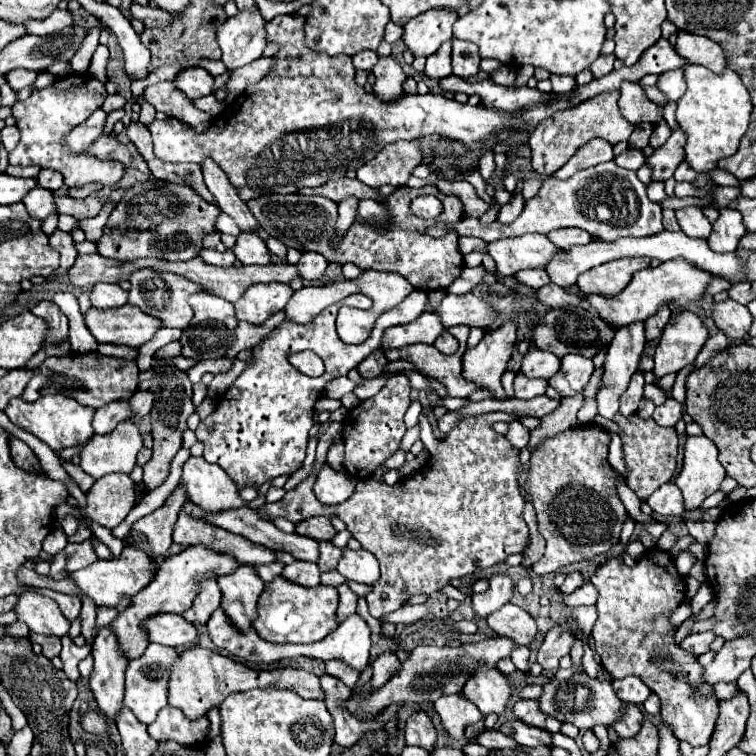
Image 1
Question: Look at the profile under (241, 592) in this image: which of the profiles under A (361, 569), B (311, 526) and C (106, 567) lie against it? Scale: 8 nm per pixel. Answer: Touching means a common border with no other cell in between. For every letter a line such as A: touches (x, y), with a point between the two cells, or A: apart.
A: apart
B: apart
C: apart

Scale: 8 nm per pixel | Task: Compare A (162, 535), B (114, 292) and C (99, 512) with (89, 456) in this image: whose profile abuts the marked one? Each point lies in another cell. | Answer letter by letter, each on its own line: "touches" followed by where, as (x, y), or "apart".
A: apart
B: apart
C: touches (112, 472)

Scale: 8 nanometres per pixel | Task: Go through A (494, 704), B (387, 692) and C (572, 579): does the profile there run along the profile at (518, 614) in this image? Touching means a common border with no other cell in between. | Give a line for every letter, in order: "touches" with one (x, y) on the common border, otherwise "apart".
A: apart
B: touches (510, 638)
C: apart

